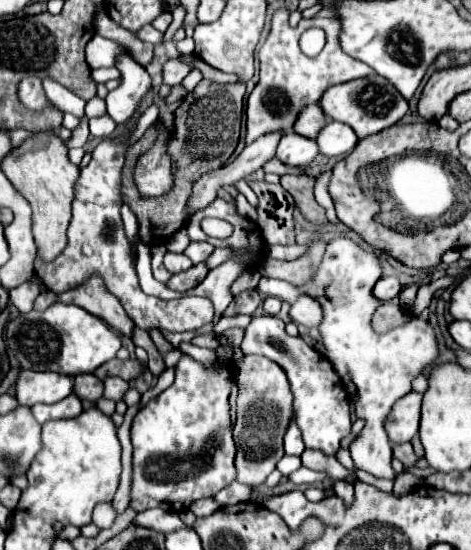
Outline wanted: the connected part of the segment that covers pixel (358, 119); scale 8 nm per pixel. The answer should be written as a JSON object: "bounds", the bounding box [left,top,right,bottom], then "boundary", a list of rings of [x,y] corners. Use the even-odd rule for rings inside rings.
{"bounds":[320,75,408,139],"boundary":[[[372,75],[372,79],[354,79],[350,83],[334,85],[322,95],[320,105],[326,117],[350,125],[358,135],[358,139],[380,133],[382,129],[398,123],[408,113],[408,101],[402,99],[402,95],[398,95],[394,85],[382,79],[380,75]]]}

